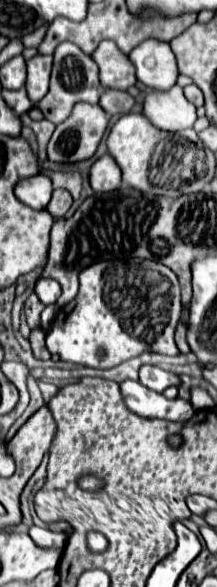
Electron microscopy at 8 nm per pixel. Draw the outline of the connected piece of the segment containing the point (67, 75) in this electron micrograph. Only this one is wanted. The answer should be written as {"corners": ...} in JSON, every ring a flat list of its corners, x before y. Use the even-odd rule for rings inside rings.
{"corners":[[61,42,53,54,53,72,51,72,49,92,37,104,37,108,45,114,47,120,51,120,53,124,61,124,71,114,71,108,75,102,83,100,89,104,97,104,99,102,99,86,101,86,99,72,97,72,93,58,89,54,83,54,83,50,79,50,79,46,75,46,71,42]]}

